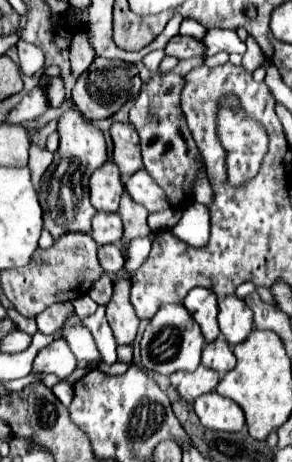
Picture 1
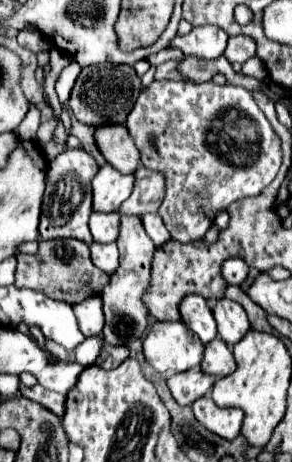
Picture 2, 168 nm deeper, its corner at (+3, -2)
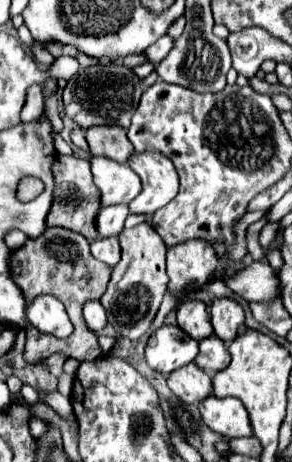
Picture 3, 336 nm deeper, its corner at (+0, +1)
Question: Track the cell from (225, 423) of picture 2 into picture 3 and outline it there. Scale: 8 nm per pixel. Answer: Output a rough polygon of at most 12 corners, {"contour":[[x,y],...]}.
{"contour":[[208,396],[198,410],[226,438],[252,436],[238,398]]}

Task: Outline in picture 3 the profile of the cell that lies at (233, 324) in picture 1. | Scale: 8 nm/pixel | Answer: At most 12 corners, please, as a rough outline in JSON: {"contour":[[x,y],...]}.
{"contour":[[232,298],[210,306],[214,334],[226,344],[238,336],[244,310]]}

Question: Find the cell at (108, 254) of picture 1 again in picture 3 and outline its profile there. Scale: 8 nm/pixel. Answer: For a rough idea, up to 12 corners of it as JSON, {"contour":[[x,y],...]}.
{"contour":[[96,238],[92,254],[116,266],[120,260],[118,238]]}

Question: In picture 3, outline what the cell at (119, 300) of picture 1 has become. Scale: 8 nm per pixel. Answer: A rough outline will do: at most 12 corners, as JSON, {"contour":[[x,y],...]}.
{"contour":[[124,228],[100,302],[122,338],[148,332],[166,294],[166,244]]}

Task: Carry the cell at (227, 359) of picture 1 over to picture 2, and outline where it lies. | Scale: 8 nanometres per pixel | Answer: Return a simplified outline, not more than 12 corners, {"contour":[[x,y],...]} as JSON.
{"contour":[[219,337],[205,345],[201,369],[217,379],[235,371]]}

